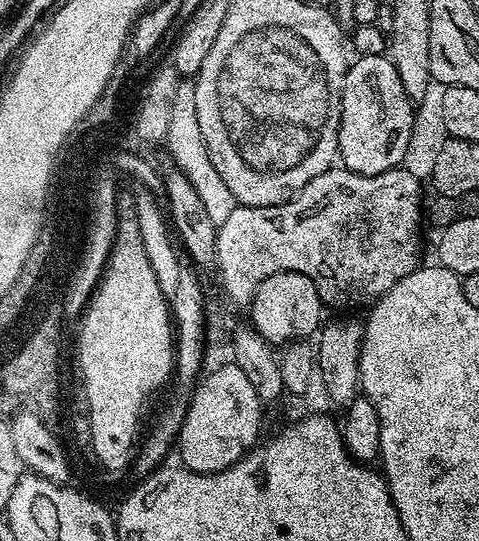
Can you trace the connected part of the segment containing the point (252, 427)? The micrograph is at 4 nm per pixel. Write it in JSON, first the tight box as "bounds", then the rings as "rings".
{"bounds":[176,363,264,473],"rings":[[[227,363],[227,365],[220,366],[219,369],[212,370],[205,377],[206,374],[195,384],[189,394],[189,397],[191,396],[190,405],[185,406],[184,423],[180,427],[176,442],[176,457],[178,453],[179,459],[182,460],[179,462],[193,473],[212,473],[237,461],[259,440],[258,428],[262,425],[264,402],[258,398],[256,387],[252,387],[248,375],[244,375],[244,371],[240,371],[238,365]]]}

